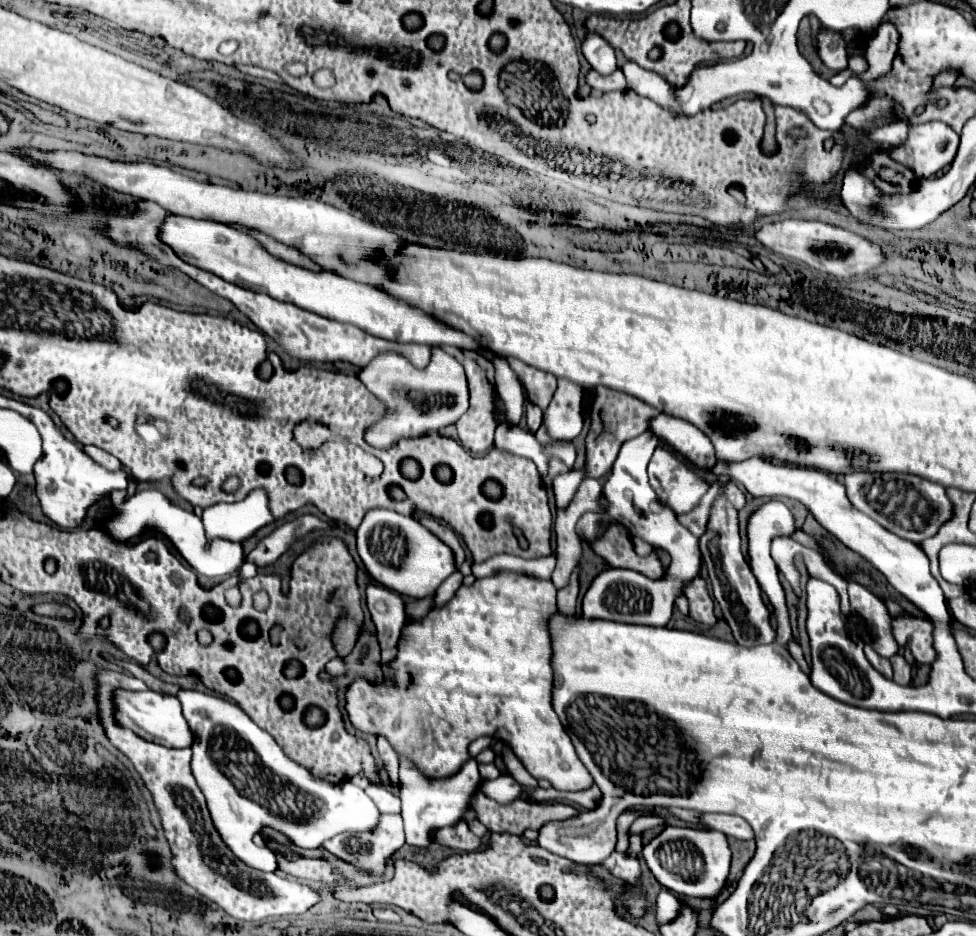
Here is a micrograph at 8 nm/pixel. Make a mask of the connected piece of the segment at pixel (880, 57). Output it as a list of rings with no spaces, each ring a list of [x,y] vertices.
[[[884,22],[872,32],[868,44],[866,44],[866,60],[868,60],[868,70],[858,75],[864,82],[874,80],[882,74],[886,74],[892,66],[892,60],[896,56],[900,42],[900,32],[896,30],[894,22]]]

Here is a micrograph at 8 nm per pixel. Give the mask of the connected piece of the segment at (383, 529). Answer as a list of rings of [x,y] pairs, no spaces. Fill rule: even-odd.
[[[370,510],[362,524],[356,530],[358,554],[370,576],[390,590],[410,596],[410,598],[426,598],[436,592],[436,588],[456,572],[456,560],[450,546],[446,546],[438,536],[434,536],[428,528],[424,528],[412,516],[396,514],[394,510]],[[400,532],[408,536],[408,548],[400,548]],[[384,540],[388,544],[382,546]]]

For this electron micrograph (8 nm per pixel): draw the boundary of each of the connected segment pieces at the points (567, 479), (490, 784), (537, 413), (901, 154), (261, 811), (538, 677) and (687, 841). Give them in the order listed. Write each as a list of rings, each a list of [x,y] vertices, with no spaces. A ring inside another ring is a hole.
[[[584,470],[566,472],[554,478],[554,494],[556,494],[556,508],[564,510],[568,506],[568,500],[574,498],[580,482],[584,478]]]
[[[502,772],[498,778],[482,782],[480,790],[488,798],[492,798],[492,800],[496,800],[500,804],[510,804],[510,802],[522,798],[522,786],[510,776],[510,772]]]
[[[529,402],[525,406],[525,415],[528,430],[530,430],[532,433],[535,433],[542,424],[542,410],[535,404]]]
[[[926,122],[910,126],[908,140],[884,152],[910,168],[916,178],[930,178],[948,166],[958,150],[958,134],[944,122]]]
[[[178,690],[176,698],[182,704],[182,714],[192,728],[194,742],[192,742],[192,774],[206,796],[206,804],[212,816],[212,824],[218,830],[224,844],[232,850],[236,858],[246,862],[248,856],[248,844],[252,842],[252,836],[260,832],[266,826],[272,826],[286,834],[296,846],[300,848],[318,848],[328,838],[340,834],[340,832],[368,832],[378,826],[380,812],[376,804],[366,796],[366,792],[352,782],[340,782],[330,784],[326,780],[314,778],[306,768],[300,764],[294,764],[282,748],[276,744],[276,740],[258,728],[240,706],[212,696],[198,690]]]
[[[496,572],[488,578],[478,578],[474,580],[474,584],[470,586],[460,586],[456,596],[442,608],[432,608],[424,618],[420,620],[410,620],[400,634],[398,640],[398,654],[392,662],[388,662],[388,678],[384,676],[380,684],[372,684],[366,678],[356,678],[348,690],[346,690],[346,712],[348,718],[352,722],[352,726],[356,730],[360,730],[366,736],[384,736],[390,746],[396,750],[398,758],[406,758],[410,760],[426,778],[430,780],[440,780],[440,778],[450,778],[454,776],[470,758],[468,746],[470,742],[474,742],[480,736],[490,736],[496,738],[504,744],[508,744],[512,748],[512,752],[516,754],[516,758],[524,764],[524,768],[538,780],[548,780],[556,790],[562,792],[578,792],[578,790],[588,790],[594,780],[590,776],[590,772],[586,770],[586,766],[580,762],[580,758],[574,752],[574,746],[570,742],[570,736],[564,732],[556,712],[552,710],[552,698],[550,698],[550,690],[552,690],[552,668],[550,668],[550,658],[552,658],[552,650],[550,650],[550,636],[548,636],[548,616],[556,610],[556,586],[552,584],[552,580],[542,580],[536,576],[528,576],[522,572]]]
[[[666,826],[656,838],[652,838],[642,856],[656,876],[656,880],[666,886],[668,890],[680,896],[694,896],[694,898],[716,898],[722,890],[728,870],[730,870],[730,848],[728,840],[722,832],[710,828],[680,828],[680,826]],[[676,850],[678,850],[678,866],[676,866]]]

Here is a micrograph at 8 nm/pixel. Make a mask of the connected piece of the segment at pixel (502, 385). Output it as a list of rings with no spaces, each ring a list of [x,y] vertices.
[[[504,358],[494,360],[496,366],[496,392],[506,408],[506,420],[510,424],[518,424],[522,416],[522,402],[524,402],[524,390],[520,380],[516,378],[516,384],[510,384],[510,366]]]

